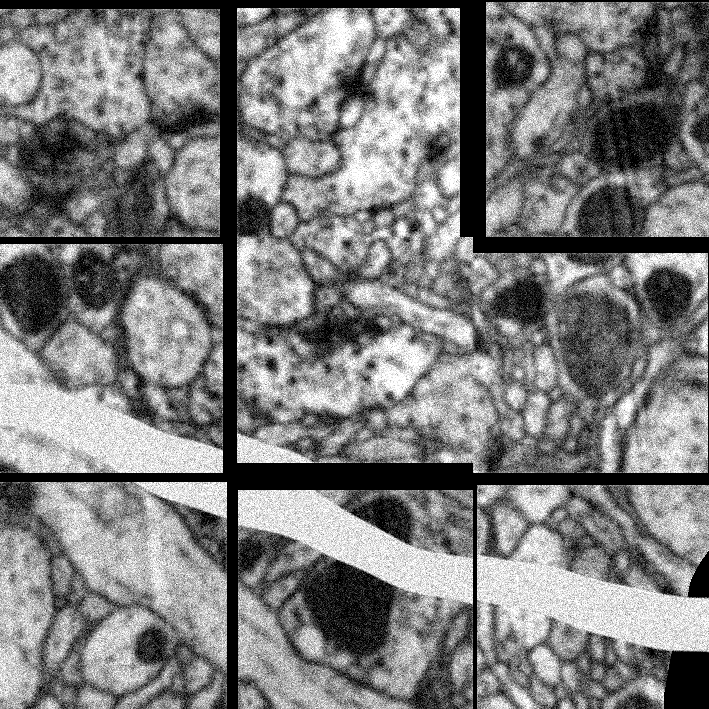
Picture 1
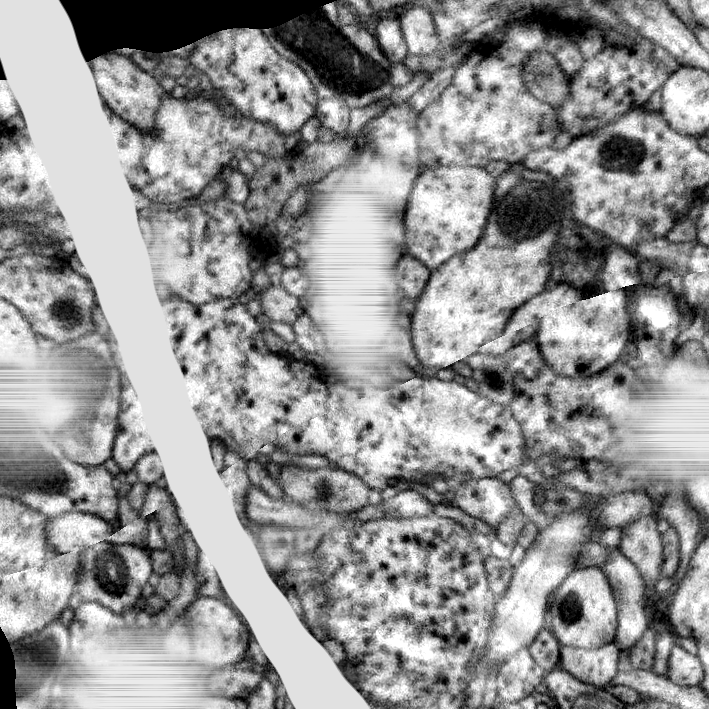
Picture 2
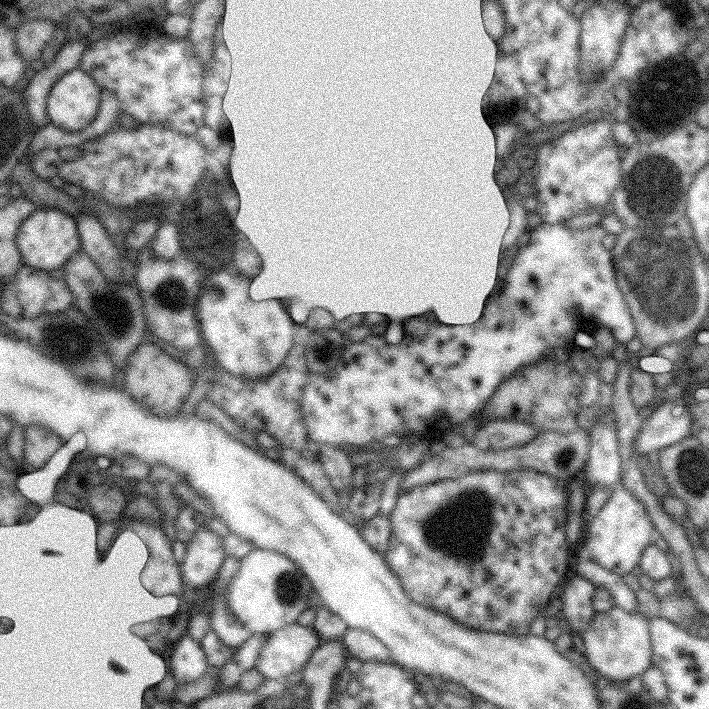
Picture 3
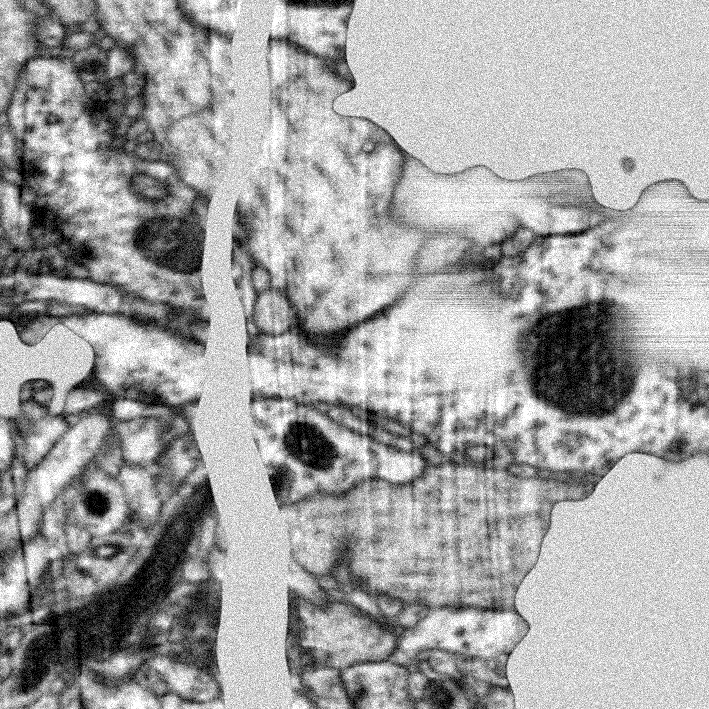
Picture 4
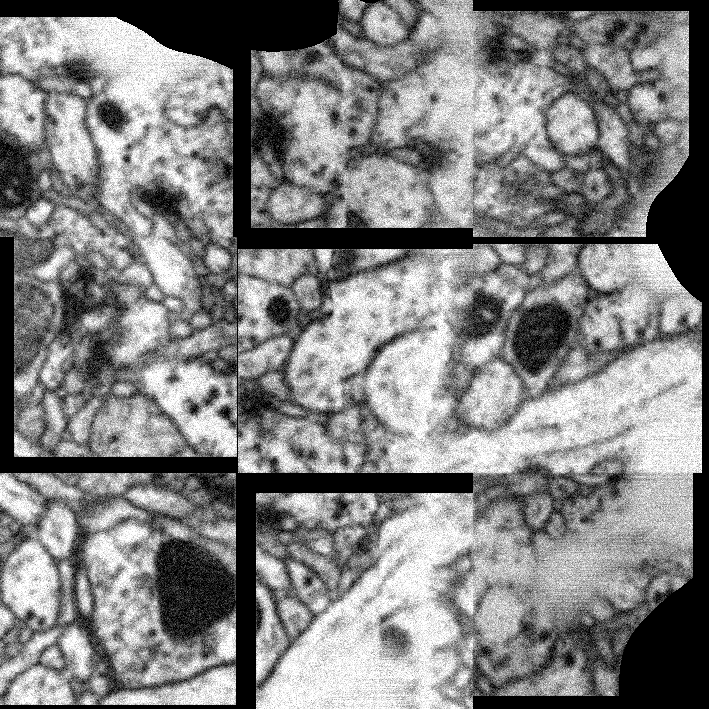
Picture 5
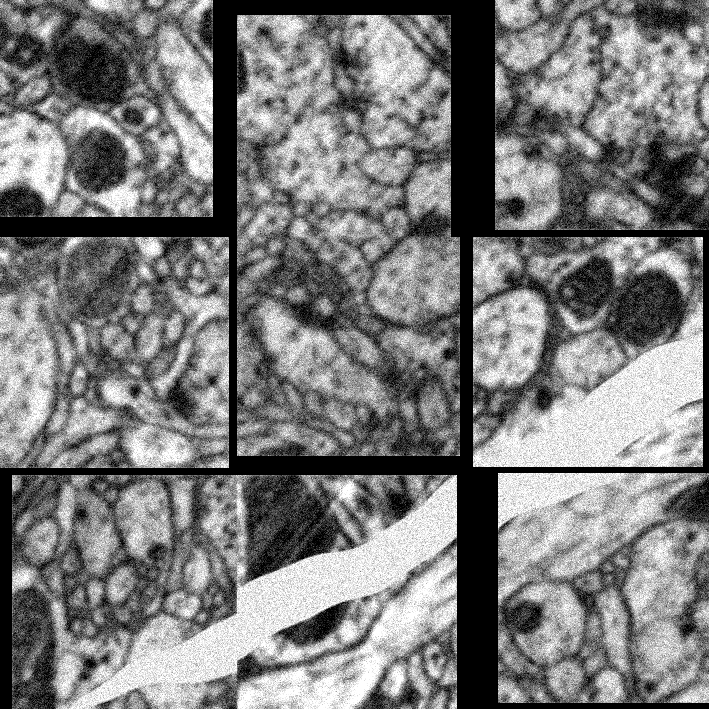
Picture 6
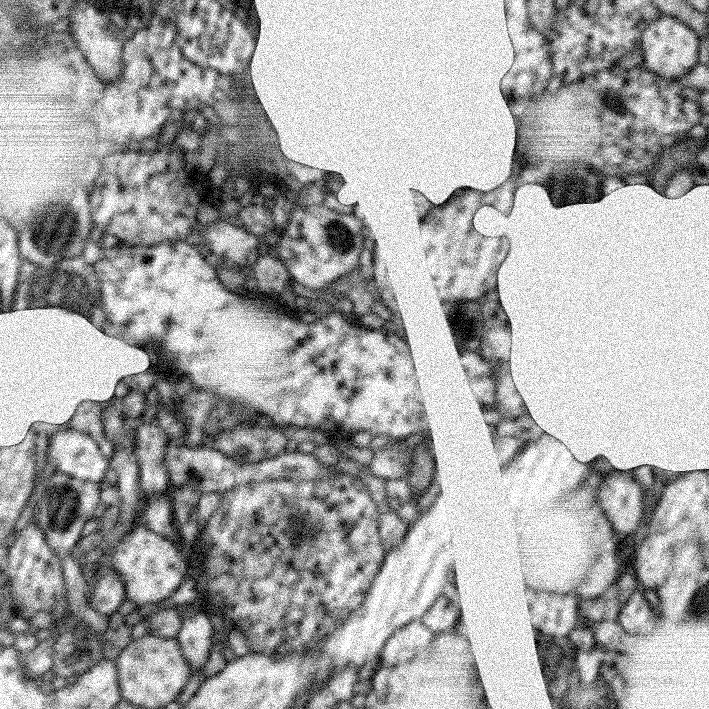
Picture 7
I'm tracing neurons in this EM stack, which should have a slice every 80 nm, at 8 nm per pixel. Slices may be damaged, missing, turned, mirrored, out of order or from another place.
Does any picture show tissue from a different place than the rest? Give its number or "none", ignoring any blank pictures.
4

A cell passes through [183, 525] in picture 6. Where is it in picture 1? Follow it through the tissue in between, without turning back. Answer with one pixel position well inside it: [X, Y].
[508, 524]

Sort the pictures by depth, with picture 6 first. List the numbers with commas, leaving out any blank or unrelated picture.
6, 1, 5, 3, 7, 2

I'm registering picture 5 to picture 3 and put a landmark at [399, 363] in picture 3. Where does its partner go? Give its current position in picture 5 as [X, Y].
[260, 441]

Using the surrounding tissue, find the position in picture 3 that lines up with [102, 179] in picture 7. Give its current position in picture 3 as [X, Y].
[612, 148]

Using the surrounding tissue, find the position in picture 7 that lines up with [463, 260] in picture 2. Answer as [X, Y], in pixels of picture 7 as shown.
[466, 192]

